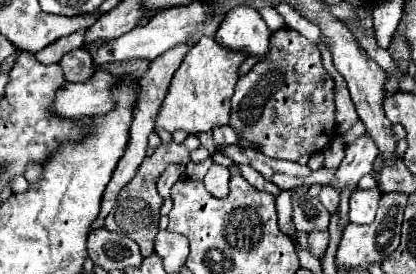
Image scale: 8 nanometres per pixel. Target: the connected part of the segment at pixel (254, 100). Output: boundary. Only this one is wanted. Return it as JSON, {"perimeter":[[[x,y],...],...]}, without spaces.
{"perimeter":[[[282,28],[270,38],[270,54],[258,62],[236,84],[232,96],[230,126],[242,132],[244,140],[258,144],[258,150],[278,160],[298,160],[300,156],[312,156],[320,152],[334,136],[334,80],[324,70],[318,48],[292,28]]]}

